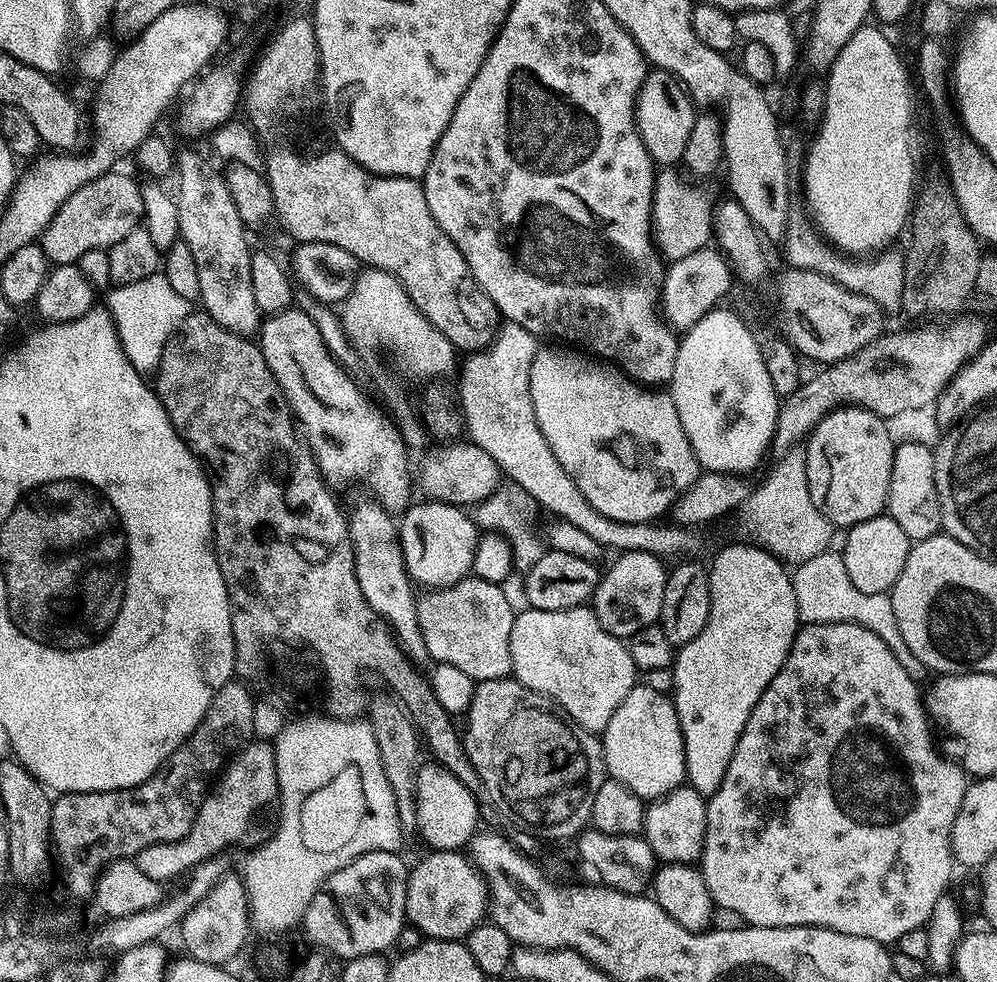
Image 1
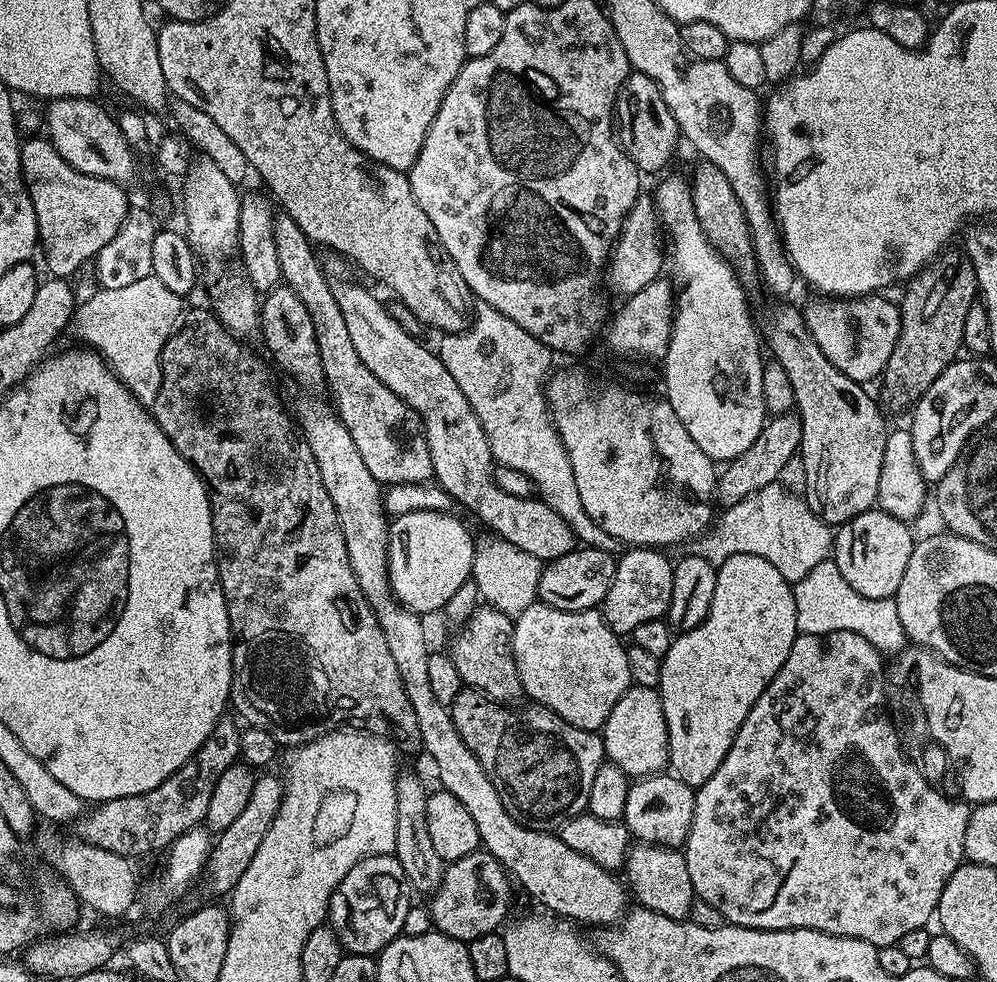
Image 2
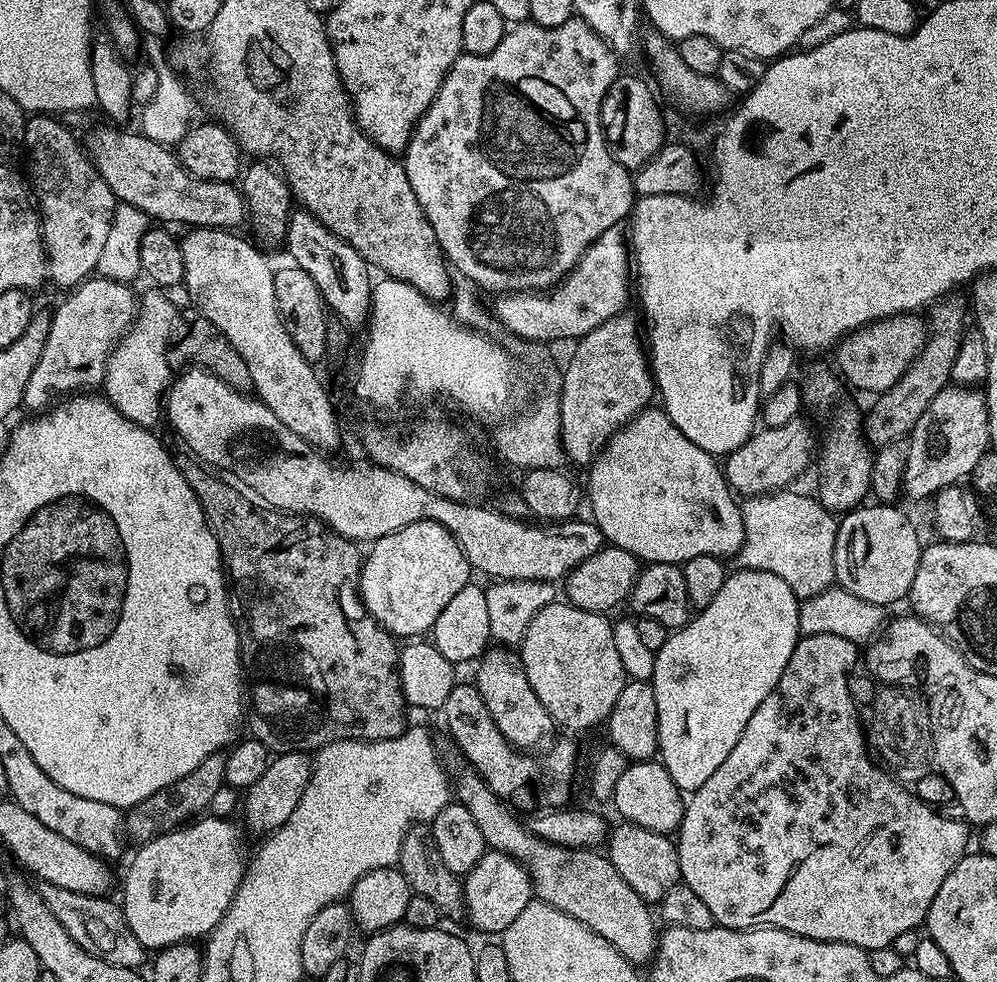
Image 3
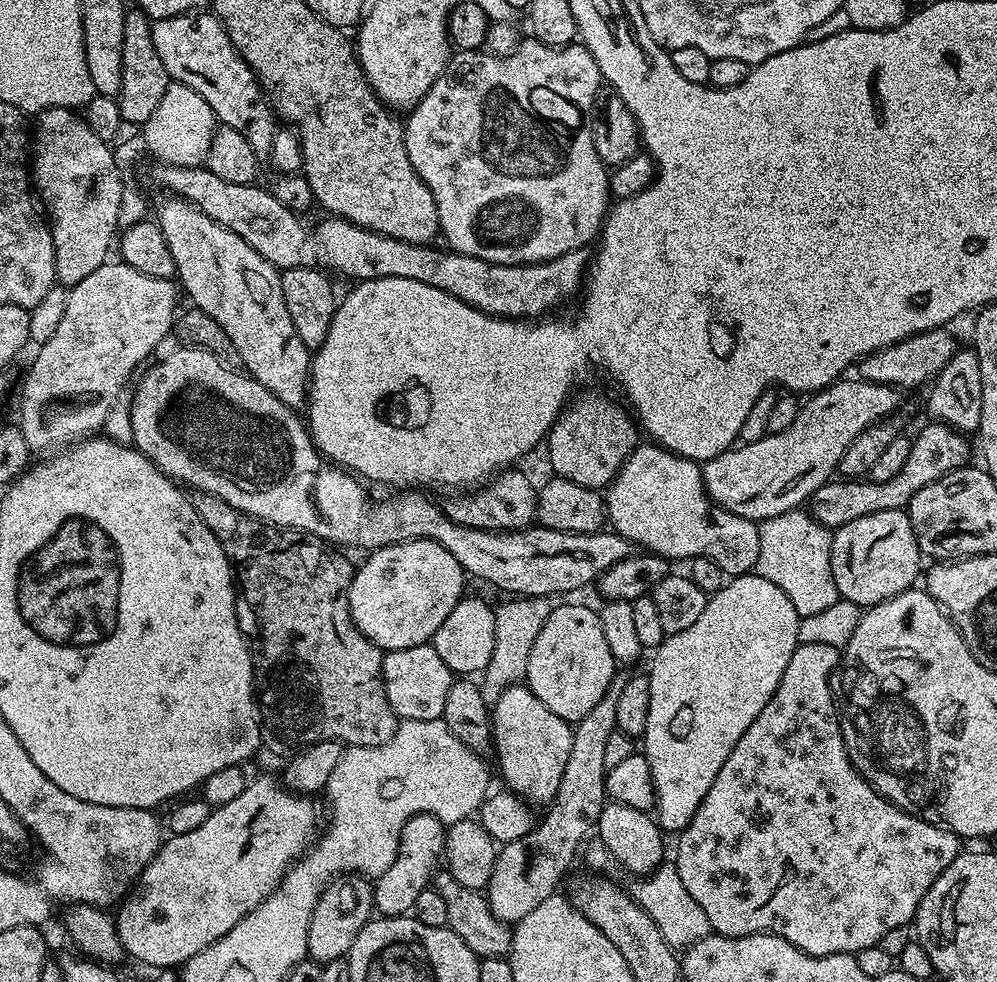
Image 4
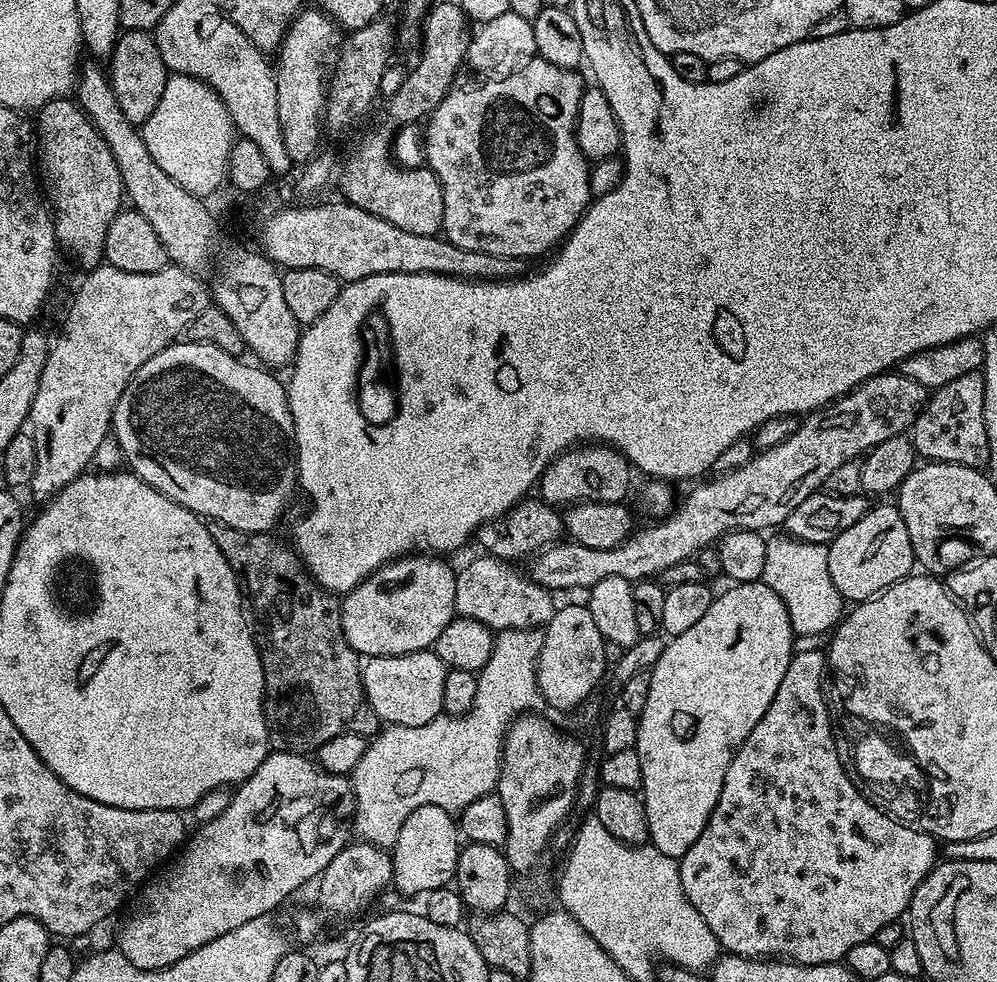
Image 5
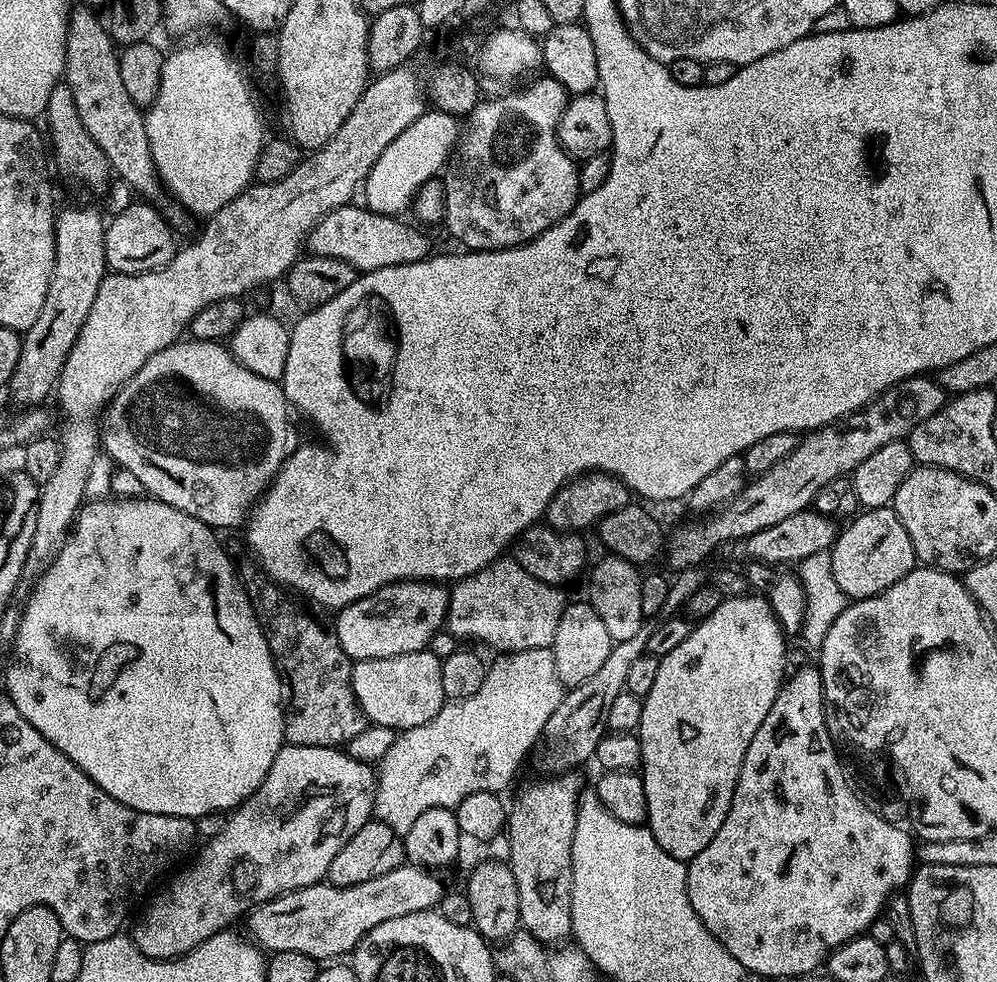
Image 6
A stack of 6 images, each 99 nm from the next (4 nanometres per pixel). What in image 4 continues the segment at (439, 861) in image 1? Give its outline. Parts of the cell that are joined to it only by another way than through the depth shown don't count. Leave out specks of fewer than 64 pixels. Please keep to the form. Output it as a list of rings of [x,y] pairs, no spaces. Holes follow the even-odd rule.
[[[618,670],[614,674],[606,694],[602,694],[598,706],[594,706],[594,710],[590,710],[590,714],[586,714],[586,718],[582,718],[573,727],[570,758],[566,758],[566,770],[562,770],[562,782],[558,782],[558,794],[552,799],[552,803],[547,805],[545,812],[548,813],[544,816],[544,824],[538,825],[537,828],[535,825],[527,836],[524,836],[521,840],[503,845],[496,853],[494,870],[490,874],[486,895],[490,910],[499,920],[503,920],[509,926],[515,925],[517,920],[526,918],[526,914],[530,914],[530,910],[534,910],[534,906],[546,902],[546,898],[557,895],[559,888],[556,887],[559,886],[560,879],[567,874],[568,867],[571,866],[572,859],[576,856],[576,851],[578,851],[578,856],[582,845],[589,839],[589,837],[587,838],[588,832],[590,836],[594,828],[594,822],[602,814],[606,803],[604,778],[608,771],[606,766],[606,741],[610,739],[612,732],[617,731],[618,697],[626,687],[628,677],[629,673],[627,671]]]

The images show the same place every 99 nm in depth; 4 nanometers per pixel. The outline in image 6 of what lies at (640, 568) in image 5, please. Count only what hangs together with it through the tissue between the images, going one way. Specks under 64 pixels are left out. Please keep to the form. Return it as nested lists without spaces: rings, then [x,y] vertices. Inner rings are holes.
[[[921,374],[890,385],[857,412],[812,429],[797,443],[793,452],[782,458],[782,462],[749,479],[739,494],[707,517],[709,520],[705,524],[682,525],[668,544],[669,562],[676,570],[700,566],[696,564],[713,555],[720,543],[743,541],[758,530],[782,522],[782,518],[790,518],[790,514],[805,511],[811,505],[808,503],[811,500],[813,503],[829,482],[855,472],[858,465],[874,454],[874,450],[882,450],[882,446],[895,440],[904,440],[923,420],[934,418],[934,414],[944,409],[945,403],[946,393],[939,379]]]

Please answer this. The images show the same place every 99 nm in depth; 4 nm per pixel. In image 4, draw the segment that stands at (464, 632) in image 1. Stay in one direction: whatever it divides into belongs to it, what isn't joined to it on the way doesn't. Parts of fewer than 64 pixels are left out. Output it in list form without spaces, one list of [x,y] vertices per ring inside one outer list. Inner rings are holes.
[[[523,683],[511,684],[491,705],[492,742],[500,759],[507,791],[514,793],[524,804],[547,806],[558,794],[566,758],[570,758],[573,725],[568,724],[546,702],[542,702]]]

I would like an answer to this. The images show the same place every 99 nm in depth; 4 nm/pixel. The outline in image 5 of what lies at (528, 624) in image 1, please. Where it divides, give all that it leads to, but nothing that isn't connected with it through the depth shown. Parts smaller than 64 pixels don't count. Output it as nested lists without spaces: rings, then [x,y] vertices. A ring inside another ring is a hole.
[[[583,603],[557,607],[556,613],[543,629],[543,634],[544,641],[536,667],[543,703],[565,710],[578,708],[593,695],[596,683],[606,676],[606,641],[598,626],[594,626],[594,614],[590,614]]]

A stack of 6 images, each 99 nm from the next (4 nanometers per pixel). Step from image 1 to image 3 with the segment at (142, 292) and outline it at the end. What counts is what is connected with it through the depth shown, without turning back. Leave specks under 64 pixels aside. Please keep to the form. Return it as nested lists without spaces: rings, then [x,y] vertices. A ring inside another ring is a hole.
[[[150,288],[144,296],[141,295],[137,319],[128,329],[127,334],[112,349],[112,353],[107,362],[107,374],[104,376],[102,385],[103,393],[109,402],[126,418],[135,424],[143,424],[147,427],[154,425],[159,416],[162,416],[162,405],[165,394],[171,387],[172,373],[170,374],[170,362],[167,358],[168,344],[170,336],[178,320],[178,312],[173,302],[166,298],[163,291],[156,288]]]

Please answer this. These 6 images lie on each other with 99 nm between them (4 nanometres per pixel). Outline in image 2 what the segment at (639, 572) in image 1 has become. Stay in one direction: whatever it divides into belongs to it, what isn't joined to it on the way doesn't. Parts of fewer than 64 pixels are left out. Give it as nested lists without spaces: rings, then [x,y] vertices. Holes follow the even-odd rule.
[[[632,546],[617,559],[614,582],[610,582],[610,590],[602,605],[604,620],[612,632],[630,634],[638,626],[642,626],[642,622],[667,617],[670,596],[674,594],[674,564],[664,555],[663,551],[655,548]]]

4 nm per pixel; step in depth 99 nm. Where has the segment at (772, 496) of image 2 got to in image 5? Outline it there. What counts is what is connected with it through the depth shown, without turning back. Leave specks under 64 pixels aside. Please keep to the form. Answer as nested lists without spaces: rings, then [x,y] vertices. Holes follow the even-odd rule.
[[[779,535],[766,542],[766,564],[761,581],[782,598],[795,635],[819,636],[829,633],[843,617],[844,599],[830,576],[827,545],[802,543]]]

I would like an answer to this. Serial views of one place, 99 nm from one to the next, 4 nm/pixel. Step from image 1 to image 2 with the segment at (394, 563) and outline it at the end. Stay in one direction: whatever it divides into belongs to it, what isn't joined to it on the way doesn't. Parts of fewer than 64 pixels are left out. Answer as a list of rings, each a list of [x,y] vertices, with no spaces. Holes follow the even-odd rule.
[[[320,398],[304,399],[308,400],[298,401],[296,408],[294,404],[295,423],[314,454],[314,462],[318,462],[322,486],[326,486],[326,494],[330,494],[330,502],[334,502],[336,507],[354,578],[358,578],[358,586],[378,618],[382,634],[386,634],[386,646],[390,646],[390,655],[394,657],[394,666],[398,666],[406,698],[410,698],[414,718],[418,718],[419,743],[424,744],[425,754],[436,767],[439,787],[454,794],[454,798],[466,806],[470,818],[474,818],[474,826],[478,826],[483,851],[489,852],[504,867],[509,877],[519,887],[521,884],[544,907],[541,909],[577,925],[620,923],[630,904],[630,896],[621,877],[615,872],[607,872],[598,866],[598,862],[578,854],[578,850],[570,850],[570,846],[566,846],[559,835],[539,832],[525,824],[519,824],[506,810],[506,806],[502,806],[502,798],[498,798],[494,782],[490,782],[486,770],[482,770],[482,762],[478,762],[475,752],[466,746],[466,742],[462,742],[462,734],[458,734],[458,726],[454,726],[449,705],[434,698],[428,670],[430,647],[428,648],[428,636],[424,633],[424,624],[420,621],[423,619],[392,595],[388,577],[390,520],[384,511],[382,486],[374,474],[370,474],[366,462],[362,462],[362,454],[358,454],[358,446],[354,446],[350,430],[346,430],[335,411],[327,403],[324,405],[322,401],[316,400]]]

